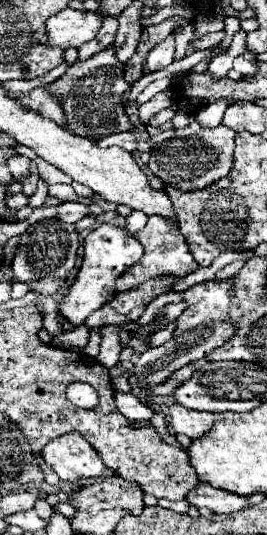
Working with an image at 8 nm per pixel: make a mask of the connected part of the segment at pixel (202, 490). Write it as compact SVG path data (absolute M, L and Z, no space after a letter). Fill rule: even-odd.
M201 481L197 483L197 487L193 491L189 491L187 503L195 505L199 509L207 507L213 513L233 513L233 511L241 511L247 507L245 497L231 495L229 491L209 487L209 483L201 483Z

